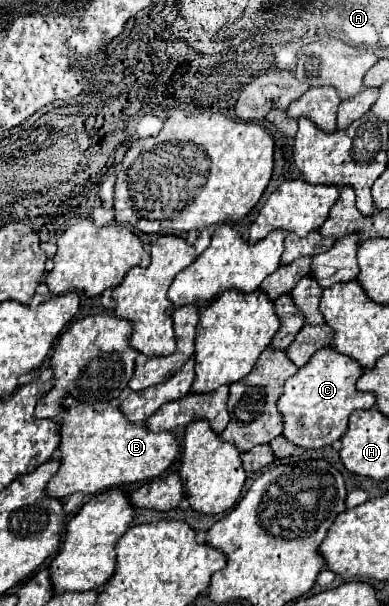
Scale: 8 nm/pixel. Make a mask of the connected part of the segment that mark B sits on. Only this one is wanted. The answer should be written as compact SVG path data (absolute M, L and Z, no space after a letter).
M68 396L61 405L67 411L61 418L61 466L47 484L47 494L53 498L65 500L75 492L95 494L113 486L157 478L173 464L181 450L175 432L153 434L145 422L129 422L117 400L87 404Z

